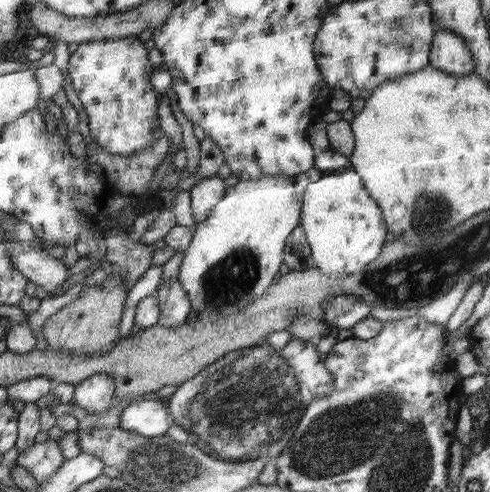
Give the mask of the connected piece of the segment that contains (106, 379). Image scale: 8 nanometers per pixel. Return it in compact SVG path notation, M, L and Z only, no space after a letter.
M94 373L75 386L72 401L90 414L102 414L110 408L116 390L115 380L110 375Z

